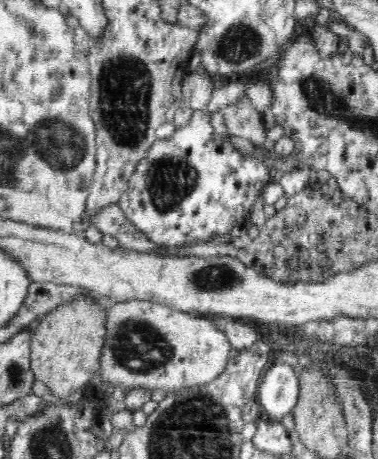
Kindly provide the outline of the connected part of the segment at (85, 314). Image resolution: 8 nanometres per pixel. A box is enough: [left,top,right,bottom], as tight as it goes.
[29,296,106,399]

